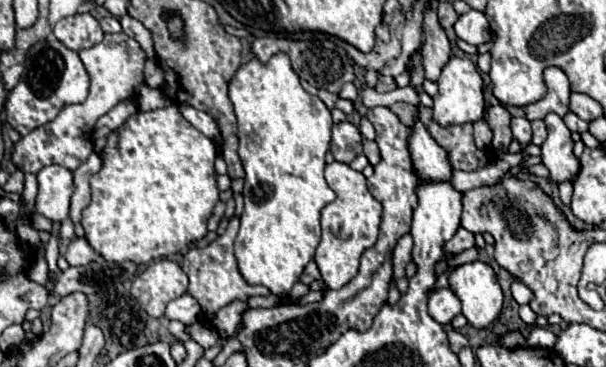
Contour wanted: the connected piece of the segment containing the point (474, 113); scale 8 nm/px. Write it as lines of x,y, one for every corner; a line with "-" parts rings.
450,58
448,64
442,68
442,74
438,78
438,94
434,100
434,120
440,126
460,126
460,124
472,124
484,118
484,96
482,96
482,78
478,74
478,68
468,58

